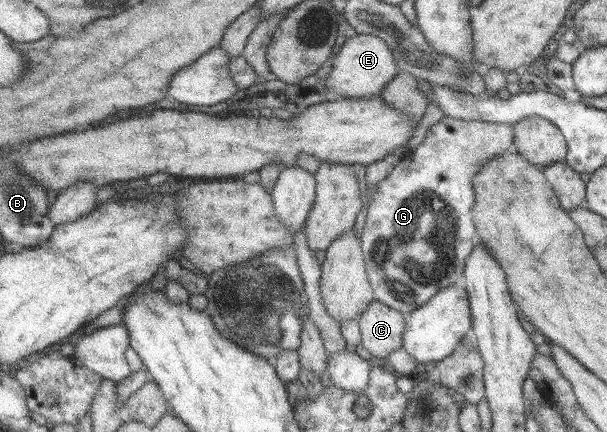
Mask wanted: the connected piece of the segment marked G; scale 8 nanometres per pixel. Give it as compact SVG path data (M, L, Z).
M444 115L437 123L427 128L425 137L422 142L412 151L408 152L392 168L390 174L380 180L375 185L375 191L369 195L369 207L365 215L365 223L361 231L361 250L365 259L366 278L369 278L370 288L373 290L373 301L380 302L384 306L388 306L390 310L396 310L403 316L407 316L412 310L426 304L428 300L438 290L454 284L458 288L463 286L463 266L466 257L470 254L473 247L471 239L474 237L474 222L472 222L472 206L474 206L475 198L473 191L473 178L479 173L482 165L486 164L490 159L496 158L504 153L504 151L513 142L513 125L504 125L489 123L484 121L462 120Z

